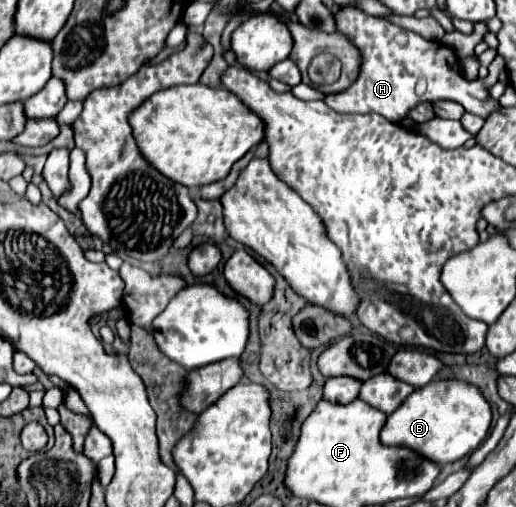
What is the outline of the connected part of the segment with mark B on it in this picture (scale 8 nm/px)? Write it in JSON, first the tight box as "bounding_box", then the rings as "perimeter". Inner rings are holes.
{"bounding_box":[380,379,490,465],"perimeter":[[[458,379],[430,381],[428,385],[414,389],[400,409],[388,415],[384,429],[380,431],[380,441],[384,441],[384,445],[406,445],[406,449],[416,449],[416,453],[430,461],[446,465],[470,455],[488,435],[490,421],[490,405],[478,387]]]}

